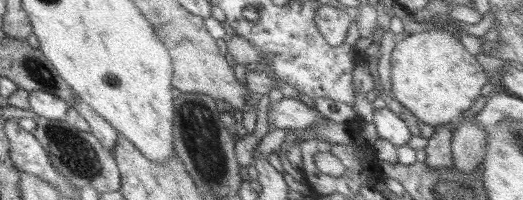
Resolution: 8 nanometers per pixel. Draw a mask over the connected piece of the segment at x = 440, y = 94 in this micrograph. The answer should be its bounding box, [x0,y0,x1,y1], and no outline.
[390,26,492,127]

